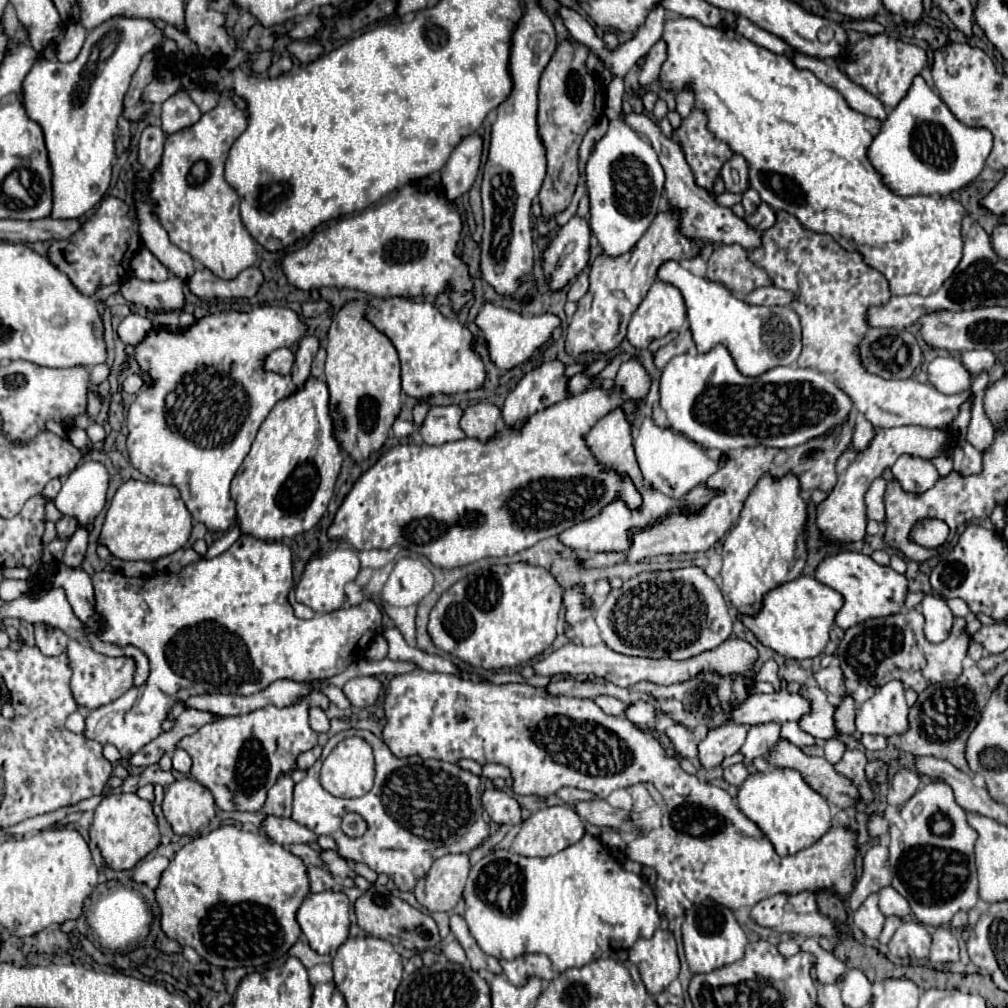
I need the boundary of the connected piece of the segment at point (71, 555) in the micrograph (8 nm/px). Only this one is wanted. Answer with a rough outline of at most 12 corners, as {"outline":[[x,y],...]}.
{"outline":[[75,530],[61,562],[81,566],[87,550],[87,530]]}

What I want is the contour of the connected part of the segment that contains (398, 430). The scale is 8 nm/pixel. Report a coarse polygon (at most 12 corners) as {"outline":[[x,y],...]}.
{"outline":[[397,418],[393,424],[395,438],[409,438],[413,422]]}

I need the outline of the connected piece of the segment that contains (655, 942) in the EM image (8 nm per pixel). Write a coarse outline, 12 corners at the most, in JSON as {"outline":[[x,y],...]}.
{"outline":[[671,930],[639,938],[629,960],[649,994],[679,974]]}

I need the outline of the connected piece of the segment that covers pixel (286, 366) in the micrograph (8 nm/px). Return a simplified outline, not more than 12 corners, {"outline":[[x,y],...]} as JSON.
{"outline":[[279,348],[265,358],[265,370],[289,374],[295,354]]}

